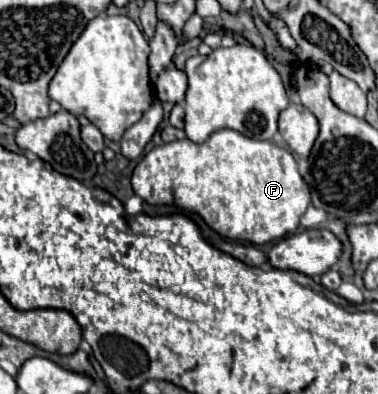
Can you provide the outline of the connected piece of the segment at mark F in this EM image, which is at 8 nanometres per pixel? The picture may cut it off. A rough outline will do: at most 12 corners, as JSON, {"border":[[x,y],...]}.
{"border":[[237,130],[155,146],[131,186],[269,244],[311,204],[293,154]]}

